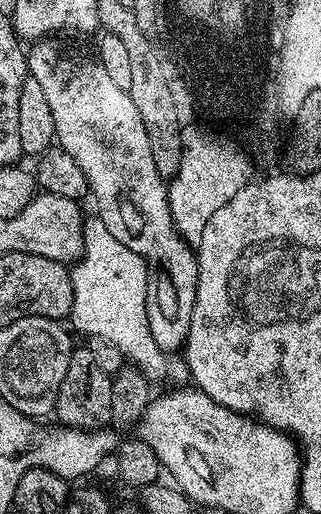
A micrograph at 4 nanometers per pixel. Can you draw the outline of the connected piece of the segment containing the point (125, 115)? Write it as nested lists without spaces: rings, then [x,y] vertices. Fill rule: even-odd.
[[[39,41],[34,44],[35,48],[27,51],[27,70],[30,78],[36,79],[41,84],[41,89],[45,89],[45,101],[49,101],[49,113],[53,113],[53,125],[55,126],[55,137],[58,146],[65,149],[65,153],[69,153],[69,157],[73,157],[73,161],[77,161],[77,165],[81,168],[81,173],[85,173],[85,181],[89,188],[90,198],[95,198],[95,207],[98,219],[103,222],[103,227],[113,233],[113,237],[117,237],[117,241],[121,241],[121,245],[125,245],[129,249],[133,249],[133,253],[140,255],[149,268],[147,277],[147,320],[149,321],[149,333],[153,333],[153,341],[157,341],[157,345],[161,345],[163,351],[172,353],[178,352],[183,344],[187,342],[187,334],[189,333],[189,320],[193,318],[193,301],[197,297],[197,269],[199,261],[196,252],[192,250],[186,239],[180,235],[179,230],[175,227],[175,222],[171,216],[169,209],[169,201],[167,200],[168,184],[157,173],[157,167],[153,165],[153,153],[149,150],[149,137],[145,134],[145,121],[141,121],[140,115],[137,114],[136,107],[133,106],[131,95],[125,89],[121,89],[118,85],[113,85],[107,74],[105,74],[105,65],[101,65],[98,58],[87,55],[59,55],[59,47],[55,41]]]

